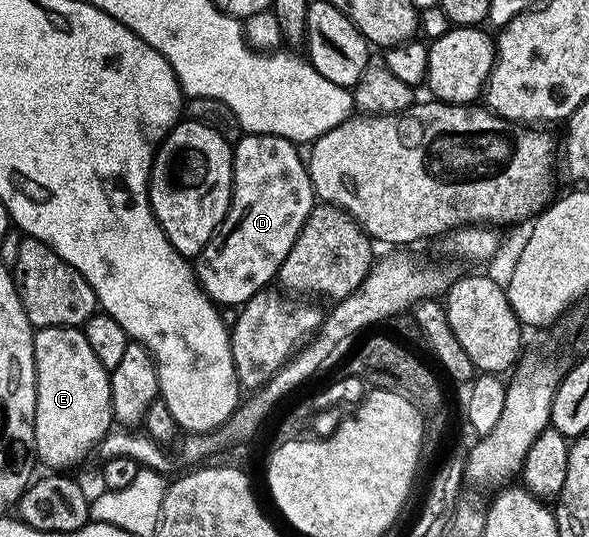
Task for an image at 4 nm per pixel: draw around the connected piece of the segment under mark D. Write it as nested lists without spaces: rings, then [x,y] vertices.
[[[245,134],[243,138],[234,147],[232,204],[228,216],[217,229],[210,245],[206,245],[194,263],[197,280],[205,295],[224,309],[243,307],[258,292],[269,290],[277,282],[282,265],[290,257],[294,245],[302,238],[306,221],[318,205],[305,156],[300,156],[301,148],[297,144],[277,135]]]

